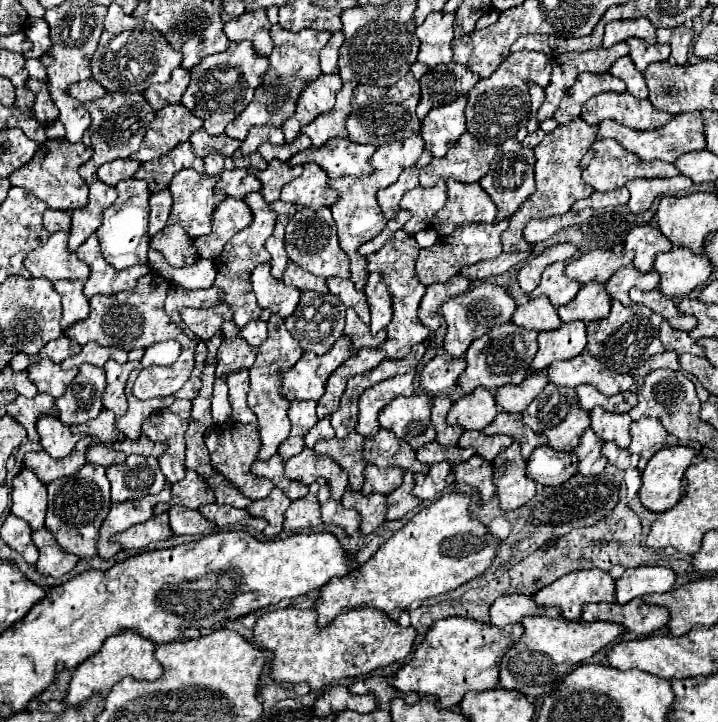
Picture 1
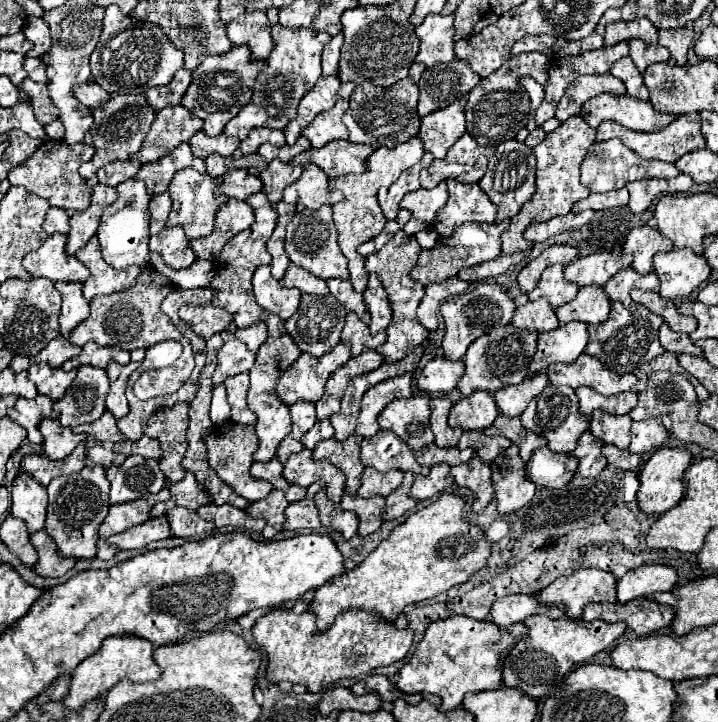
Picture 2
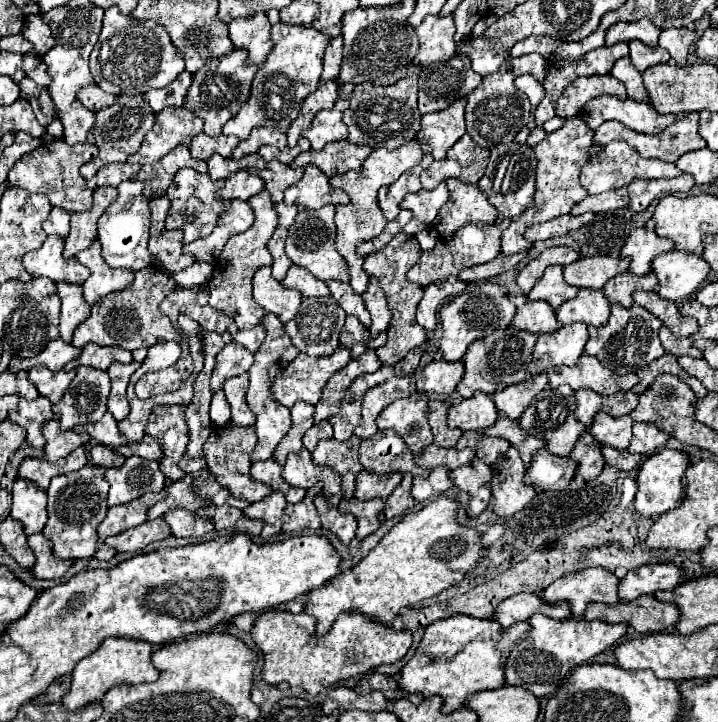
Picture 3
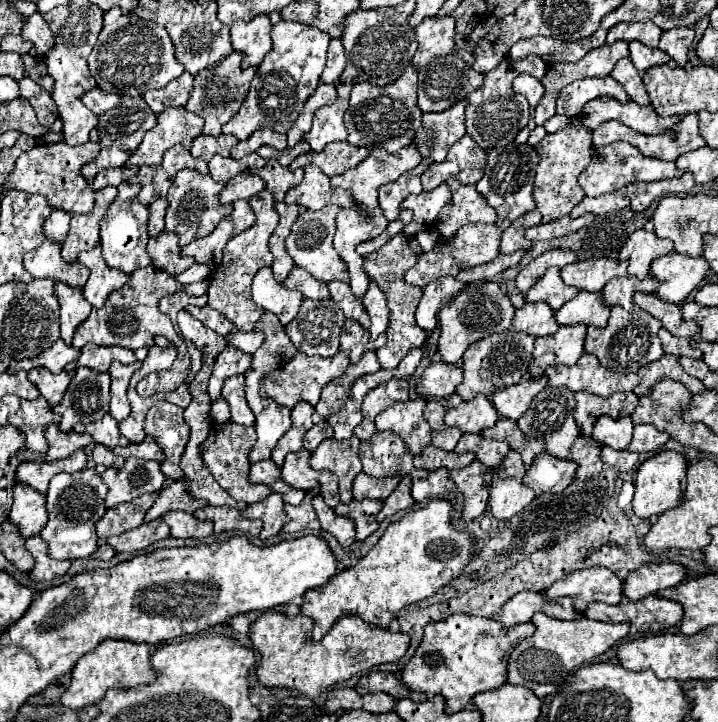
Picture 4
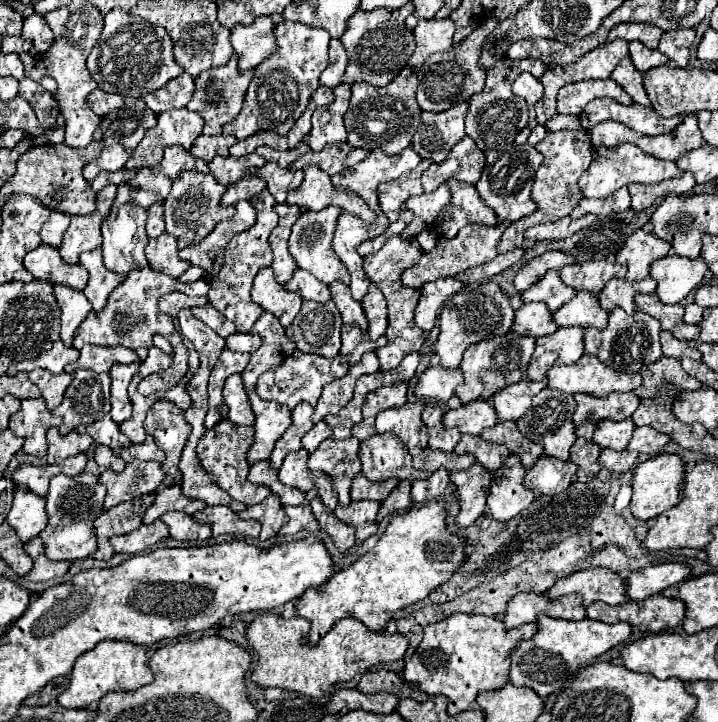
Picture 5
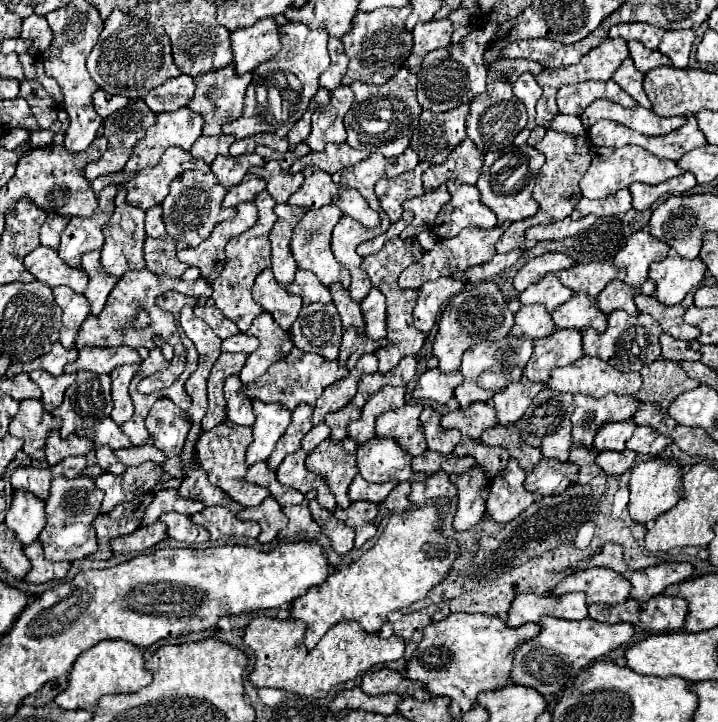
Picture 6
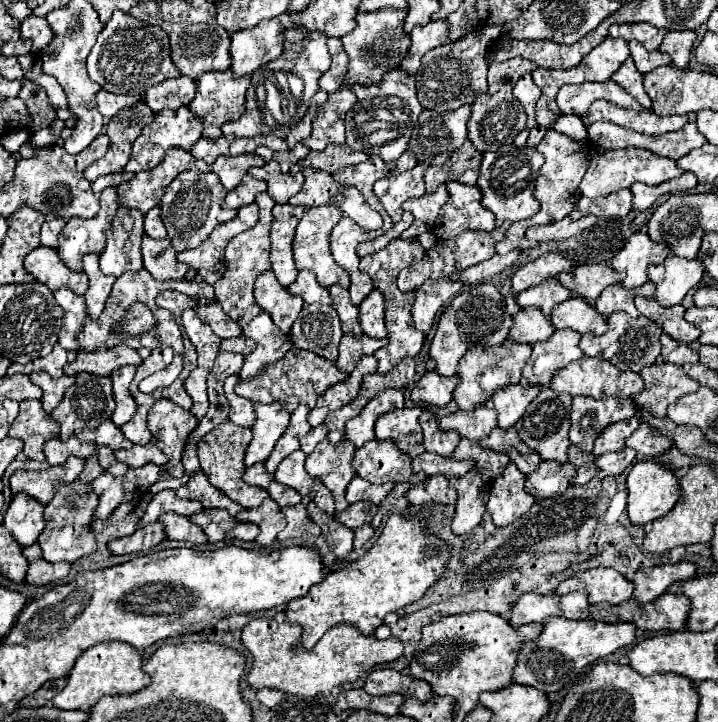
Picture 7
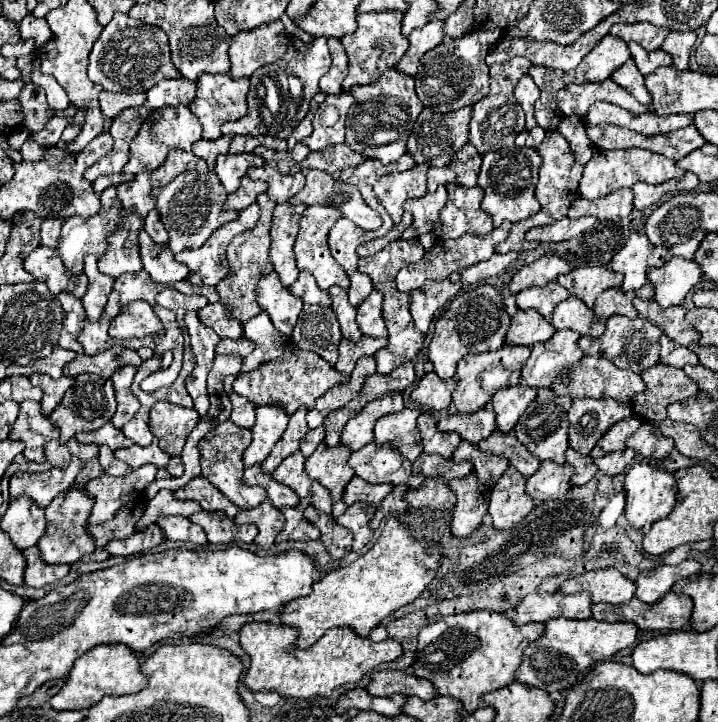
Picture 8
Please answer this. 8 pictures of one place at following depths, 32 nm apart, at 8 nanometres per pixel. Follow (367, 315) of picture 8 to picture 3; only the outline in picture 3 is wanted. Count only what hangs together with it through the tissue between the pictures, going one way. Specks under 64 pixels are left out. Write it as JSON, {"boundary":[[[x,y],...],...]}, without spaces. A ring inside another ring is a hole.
{"boundary":[[[370,278],[368,290],[364,292],[364,304],[372,316],[372,326],[370,326],[370,334],[376,338],[380,332],[384,332],[388,328],[390,322],[390,310],[386,306],[386,296],[382,292],[382,288],[378,286],[376,278]]]}

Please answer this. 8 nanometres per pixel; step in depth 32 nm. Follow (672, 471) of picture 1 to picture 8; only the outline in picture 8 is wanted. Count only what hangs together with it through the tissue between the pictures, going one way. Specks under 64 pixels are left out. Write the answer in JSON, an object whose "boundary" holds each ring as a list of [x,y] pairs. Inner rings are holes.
{"boundary":[[[640,462],[626,472],[624,494],[626,494],[626,508],[624,508],[626,520],[630,522],[632,528],[644,528],[646,524],[654,524],[672,512],[676,502],[676,482],[672,474],[656,470],[646,462]]]}

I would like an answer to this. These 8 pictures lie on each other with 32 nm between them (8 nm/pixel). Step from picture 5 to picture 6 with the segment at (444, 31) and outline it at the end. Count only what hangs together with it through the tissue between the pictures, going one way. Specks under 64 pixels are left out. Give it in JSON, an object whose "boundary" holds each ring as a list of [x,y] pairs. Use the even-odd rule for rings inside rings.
{"boundary":[[[450,20],[422,22],[422,24],[414,26],[412,36],[414,36],[414,46],[412,46],[412,52],[410,52],[408,60],[404,62],[404,68],[408,68],[410,72],[418,72],[424,56],[430,50],[436,50],[436,48],[442,48],[442,46],[450,44],[452,24],[450,24]]]}

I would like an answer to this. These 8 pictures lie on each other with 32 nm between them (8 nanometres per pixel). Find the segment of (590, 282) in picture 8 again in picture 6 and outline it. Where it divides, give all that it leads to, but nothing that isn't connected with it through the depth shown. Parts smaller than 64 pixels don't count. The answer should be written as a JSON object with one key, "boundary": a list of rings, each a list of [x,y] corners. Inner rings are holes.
{"boundary":[[[590,262],[590,264],[578,264],[570,270],[562,270],[558,274],[560,282],[570,288],[572,292],[588,294],[592,300],[610,284],[612,280],[622,280],[624,270],[608,264],[608,262]]]}

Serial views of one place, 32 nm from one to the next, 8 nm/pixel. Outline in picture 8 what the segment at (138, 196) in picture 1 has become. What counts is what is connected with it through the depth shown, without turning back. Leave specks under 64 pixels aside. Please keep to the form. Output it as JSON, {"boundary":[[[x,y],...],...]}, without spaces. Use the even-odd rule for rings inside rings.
{"boundary":[[[122,210],[122,224],[116,234],[108,236],[108,250],[98,262],[98,270],[106,276],[118,278],[126,272],[140,272],[140,254],[138,254],[138,230],[142,228],[142,218],[136,212]]]}

